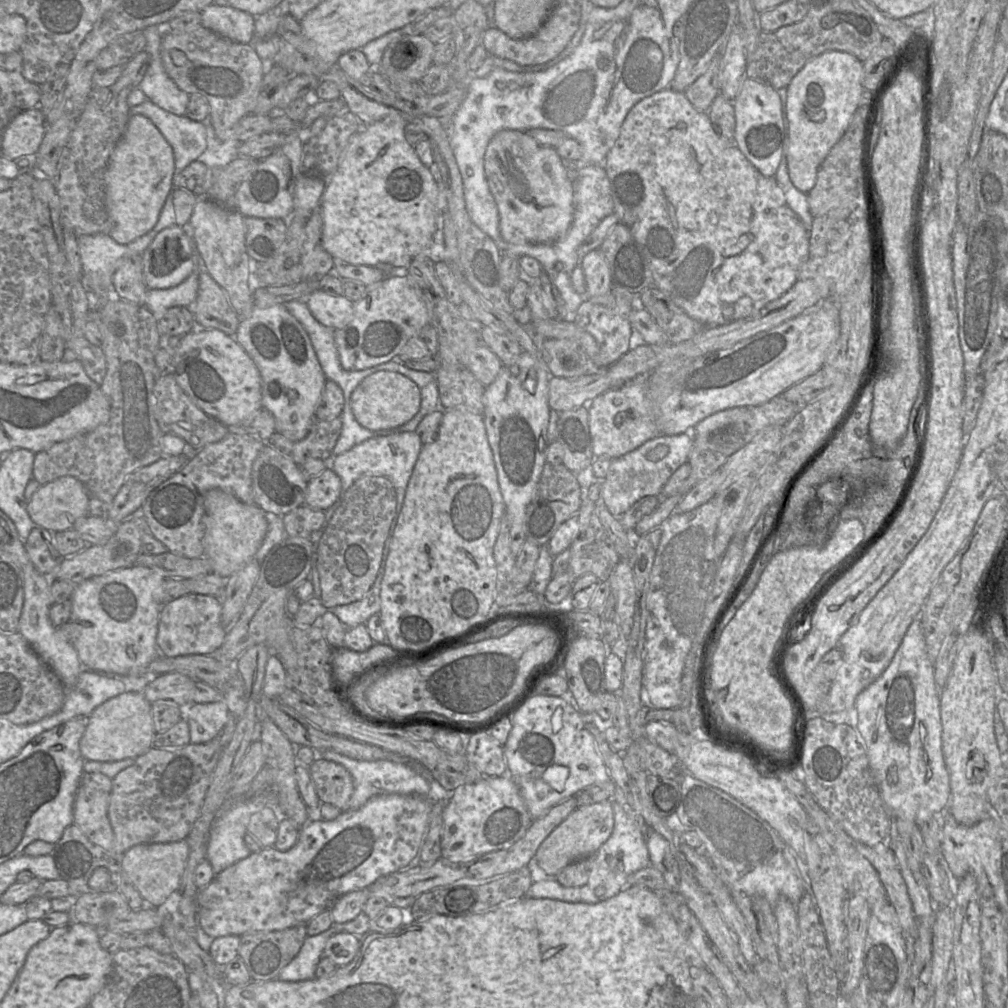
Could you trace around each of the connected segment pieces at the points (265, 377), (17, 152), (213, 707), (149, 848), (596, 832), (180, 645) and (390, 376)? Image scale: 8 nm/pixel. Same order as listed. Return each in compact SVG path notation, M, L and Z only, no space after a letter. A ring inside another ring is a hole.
M284 304L254 307L250 316L241 320L233 337L260 372L262 407L273 415L276 433L293 442L304 439L315 421L315 410L327 379L302 324Z
M40 108L17 114L3 133L1 155L13 161L24 155L35 155L47 126Z
M223 701L194 703L188 706L185 720L190 729L190 743L202 744L214 740L229 716L230 711Z
M180 840L133 846L120 857L120 861L122 871L129 877L145 903L158 907L163 905L172 893L180 890L188 856L187 840Z
M607 800L578 806L540 844L535 854L539 867L548 875L556 876L571 862L596 852L611 836L614 828L613 801Z
M189 593L165 603L160 611L156 637L160 655L172 658L213 653L221 646L228 630L221 624L221 613L218 598L208 595Z
M379 371L367 376L350 397L356 421L370 431L393 429L407 423L418 413L420 403L420 388L406 376L391 371Z

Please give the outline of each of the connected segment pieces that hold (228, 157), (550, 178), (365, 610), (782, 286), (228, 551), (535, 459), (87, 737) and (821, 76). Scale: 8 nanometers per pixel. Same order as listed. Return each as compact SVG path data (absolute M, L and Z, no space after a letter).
M209 122L205 123L205 127L207 148L197 160L204 163L211 174L214 168L225 167L231 161L239 158L238 148L243 142L235 139L222 142Z
M501 130L487 145L484 173L498 207L499 230L504 241L512 244L550 243L565 237L573 221L573 185L555 148L539 144L526 131Z
M382 560L373 585L360 600L329 608L329 611L335 614L346 628L352 628L360 624L365 624L372 615L379 614L380 612L380 589L383 575L384 562Z
M667 88L637 102L625 117L619 137L608 152L603 166L610 181L614 213L619 218L619 223L629 228L635 241L648 255L653 288L658 289L675 306L705 326L718 326L747 318L757 313L766 304L780 298L796 283L802 266L810 257L809 232L788 206L775 178L762 175L747 160L734 141L729 141L717 134L707 113L697 110L684 92Z
M220 489L210 490L206 494L204 507L204 557L210 562L214 574L230 577L254 559L260 548L268 530L265 512Z
M524 351L513 365L502 366L494 382L485 387L483 395L483 421L495 462L500 492L509 517L510 549L515 556L526 541L526 508L536 495L546 464L548 425L551 416L548 404L549 380L550 373L544 365Z
M124 692L99 705L87 718L80 740L80 751L85 761L115 762L137 758L153 747L155 729L151 714L152 704L141 692Z
M826 51L811 60L793 77L787 87L784 108L787 123L787 166L796 188L808 194L830 150L846 132L864 90L863 62L852 54Z

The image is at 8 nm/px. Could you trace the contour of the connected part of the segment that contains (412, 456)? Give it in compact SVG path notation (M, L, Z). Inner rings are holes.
M415 432L393 433L387 436L376 436L363 441L347 452L325 460L327 469L332 469L339 477L342 493L357 479L363 476L381 476L388 478L396 491L396 513L401 512L406 488L420 454L422 443Z

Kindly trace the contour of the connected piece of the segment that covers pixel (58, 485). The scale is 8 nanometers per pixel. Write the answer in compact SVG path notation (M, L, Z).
M63 476L40 485L27 503L27 512L36 526L50 532L70 530L77 520L89 514L89 493L77 478Z

